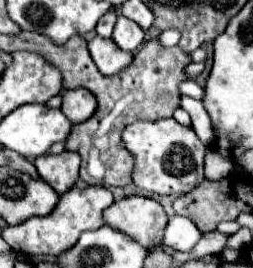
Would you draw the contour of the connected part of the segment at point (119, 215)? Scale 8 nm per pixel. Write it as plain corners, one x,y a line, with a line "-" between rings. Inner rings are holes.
131,195
107,207
103,221
127,237
133,237
139,245
145,245
145,249
155,249
161,245
167,215
155,199

